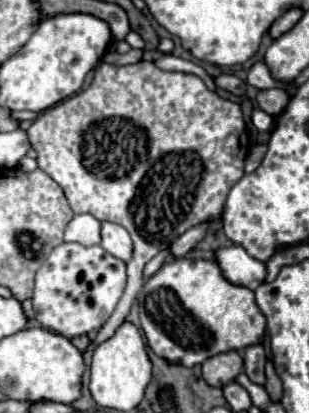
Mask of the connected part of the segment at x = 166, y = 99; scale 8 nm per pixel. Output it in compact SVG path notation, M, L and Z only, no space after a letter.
M139 61L137 65L127 65L127 67L113 67L113 65L107 65L107 63L101 63L97 69L95 69L95 79L93 83L89 85L89 89L45 109L35 121L33 125L27 129L27 135L29 135L29 143L31 147L37 151L37 165L41 171L45 171L51 179L55 179L61 189L65 191L65 197L71 205L71 209L75 213L89 213L93 215L95 219L99 221L113 221L113 223L119 223L123 225L131 239L133 239L133 255L127 263L127 289L121 297L121 301L117 303L117 309L115 313L107 319L107 323L99 329L99 333L95 335L93 343L99 345L103 341L107 341L109 337L115 335L117 327L125 321L125 317L129 315L131 311L131 305L139 293L139 289L143 287L145 279L143 279L143 269L145 265L165 247L169 247L173 243L173 239L177 239L179 235L183 235L189 227L195 227L197 223L205 221L205 219L219 219L221 217L221 211L225 207L225 199L231 191L231 187L243 177L243 165L245 165L245 157L247 157L247 151L249 151L249 139L247 139L247 131L245 131L245 119L243 119L243 113L241 113L241 105L235 103L235 101L229 101L229 99L223 99L219 97L215 91L207 89L207 85L203 83L201 77L197 75L191 75L191 73L169 73L169 71L161 71L153 65L153 61Z

